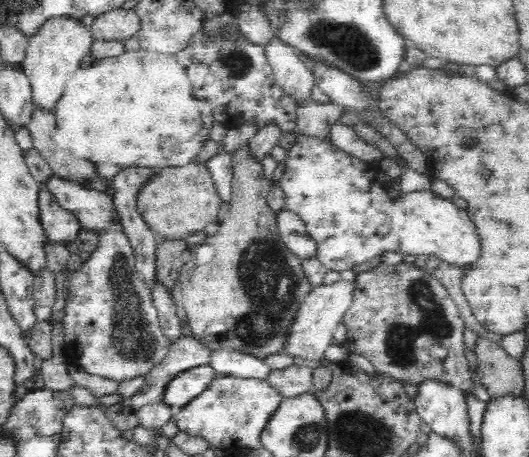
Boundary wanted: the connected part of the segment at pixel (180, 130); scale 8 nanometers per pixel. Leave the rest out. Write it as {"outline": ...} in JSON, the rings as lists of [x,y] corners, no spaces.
{"outline":[[[138,49],[136,51],[124,51],[116,58],[108,58],[108,60],[98,60],[93,62],[89,67],[78,69],[69,79],[64,89],[64,96],[60,98],[58,108],[55,108],[53,115],[56,119],[55,143],[57,148],[61,149],[66,154],[76,157],[78,160],[92,161],[98,163],[116,164],[123,168],[144,167],[150,168],[182,168],[187,164],[198,161],[198,154],[204,148],[204,142],[210,138],[210,130],[215,123],[215,112],[211,100],[205,97],[200,99],[195,96],[195,89],[192,86],[190,77],[188,76],[187,68],[180,64],[176,53],[156,53],[146,49]]]}

